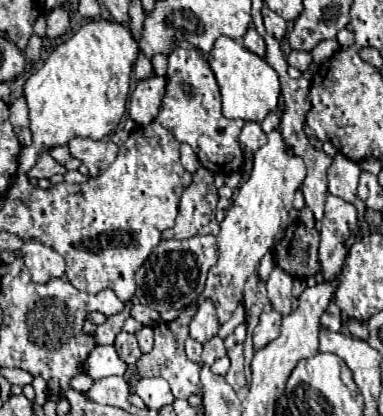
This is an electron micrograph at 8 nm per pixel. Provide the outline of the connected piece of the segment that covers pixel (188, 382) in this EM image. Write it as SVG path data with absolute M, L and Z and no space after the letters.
M189 305L179 313L177 319L173 319L169 323L159 323L155 327L155 345L153 345L153 349L149 353L141 355L141 359L137 361L139 375L147 375L147 377L163 375L163 379L169 383L169 387L171 387L171 391L177 399L187 399L193 393L201 395L201 383L199 383L201 367L187 359L185 347L183 347L185 339L187 339L187 333L189 333L189 321L193 319L195 309L197 309L197 305Z

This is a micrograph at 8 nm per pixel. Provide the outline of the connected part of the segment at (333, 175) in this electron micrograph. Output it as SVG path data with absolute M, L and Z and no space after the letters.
M341 153L333 159L333 165L327 171L329 193L341 197L347 203L353 203L357 197L357 181L359 181L359 165L351 159L345 159Z

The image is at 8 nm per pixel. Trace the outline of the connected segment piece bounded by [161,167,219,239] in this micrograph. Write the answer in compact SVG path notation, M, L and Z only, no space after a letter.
M199 167L193 173L193 181L189 187L185 187L181 201L179 201L179 215L177 215L177 223L171 229L163 231L163 239L189 239L193 235L217 235L219 233L219 223L215 219L217 213L217 187L215 187L215 177L213 171Z

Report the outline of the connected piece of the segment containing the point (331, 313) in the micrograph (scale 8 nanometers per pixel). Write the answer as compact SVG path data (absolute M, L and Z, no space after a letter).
M333 301L327 305L325 313L321 315L321 325L325 325L331 331L341 331L341 311Z

